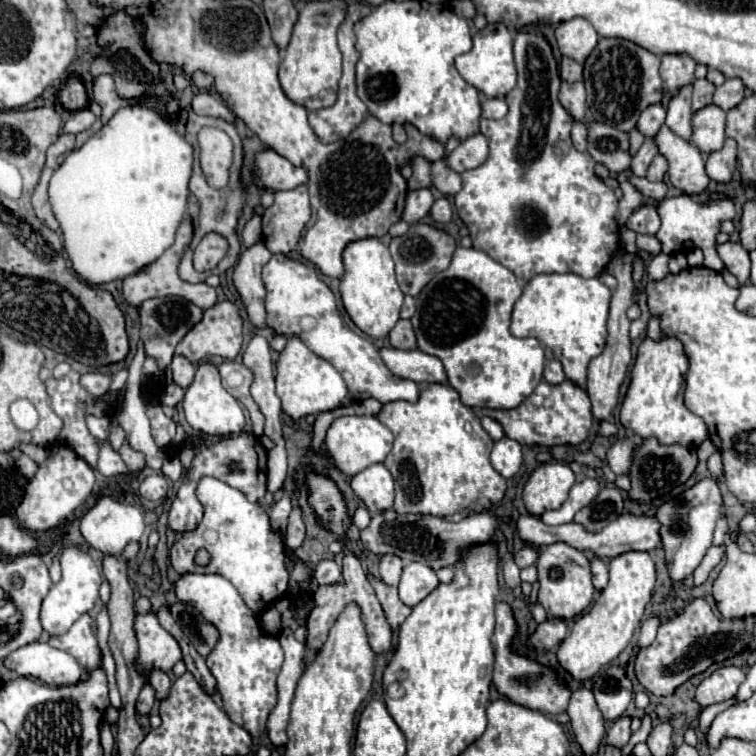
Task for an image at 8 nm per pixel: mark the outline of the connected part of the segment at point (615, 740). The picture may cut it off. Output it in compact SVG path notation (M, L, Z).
M621 717L621 719L617 719L617 721L611 725L611 729L607 731L607 739L605 739L607 745L617 747L617 749L621 749L623 745L627 745L627 741L629 741L629 737L631 737L629 725L631 725L631 717Z

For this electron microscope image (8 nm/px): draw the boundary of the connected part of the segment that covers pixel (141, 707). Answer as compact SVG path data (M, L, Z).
M145 685L139 693L139 699L137 699L137 711L139 713L149 713L153 703L155 703L155 689L151 685Z

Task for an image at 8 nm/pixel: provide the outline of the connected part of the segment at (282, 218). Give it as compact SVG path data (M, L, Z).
M307 185L277 191L273 205L263 213L263 241L271 253L291 253L311 217Z

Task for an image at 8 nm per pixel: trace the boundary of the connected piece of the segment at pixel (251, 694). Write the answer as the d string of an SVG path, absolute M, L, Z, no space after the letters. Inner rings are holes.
M185 573L175 581L177 599L193 605L205 619L219 627L221 639L207 657L207 667L217 681L217 693L221 695L223 709L233 723L239 723L253 737L265 731L267 715L277 703L275 681L283 663L283 649L271 635L263 635L255 613L245 605L237 589L221 575Z

